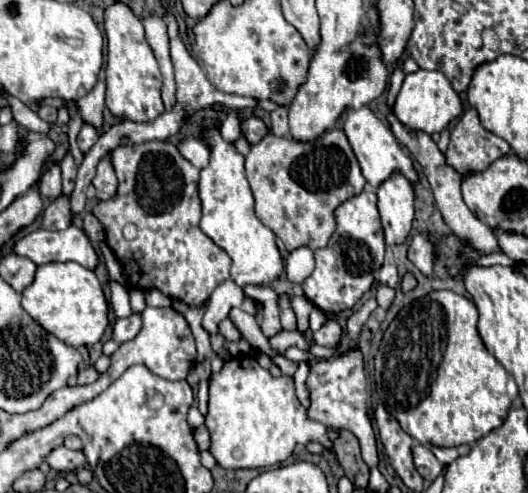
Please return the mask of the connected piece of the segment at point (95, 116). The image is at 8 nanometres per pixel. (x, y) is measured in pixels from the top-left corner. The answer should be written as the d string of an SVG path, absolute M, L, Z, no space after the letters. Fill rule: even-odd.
M103 72L99 76L99 82L95 84L95 88L87 96L75 100L75 106L77 106L81 118L87 124L93 124L97 130L101 130L103 112L107 110L105 105L105 76L103 76Z

